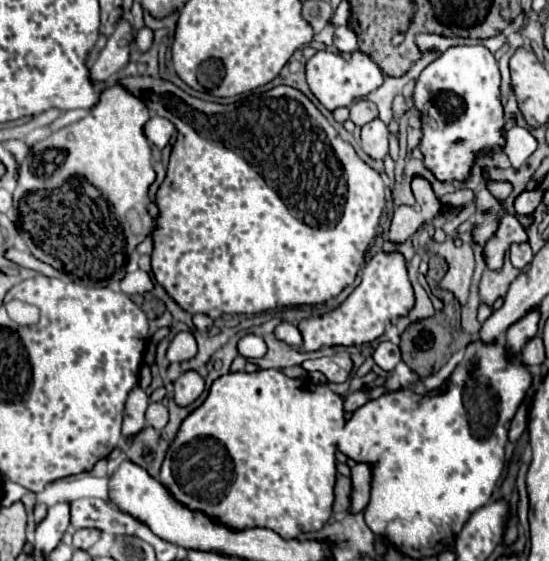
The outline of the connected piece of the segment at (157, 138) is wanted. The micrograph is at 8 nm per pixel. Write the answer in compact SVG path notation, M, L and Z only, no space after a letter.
M152 116L152 118L144 124L144 134L146 134L148 142L156 144L158 148L164 148L164 146L170 142L172 134L174 134L174 126L172 126L172 122L166 120L166 118Z

